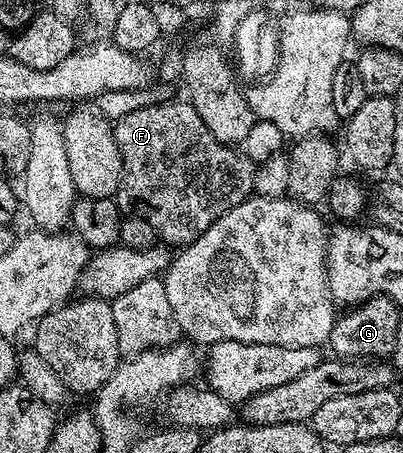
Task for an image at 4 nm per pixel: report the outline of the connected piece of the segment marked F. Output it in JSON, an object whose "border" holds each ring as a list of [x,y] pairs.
{"border":[[[187,101],[134,109],[134,113],[126,113],[126,117],[115,120],[114,130],[118,153],[122,153],[122,177],[114,196],[116,205],[150,221],[156,230],[157,240],[165,244],[192,243],[199,235],[206,233],[206,229],[210,229],[218,217],[230,213],[234,205],[246,201],[253,194],[257,164],[252,163],[250,157],[246,157],[243,150],[233,144],[219,143],[214,133],[202,125],[202,117],[198,117],[198,113]]]}

